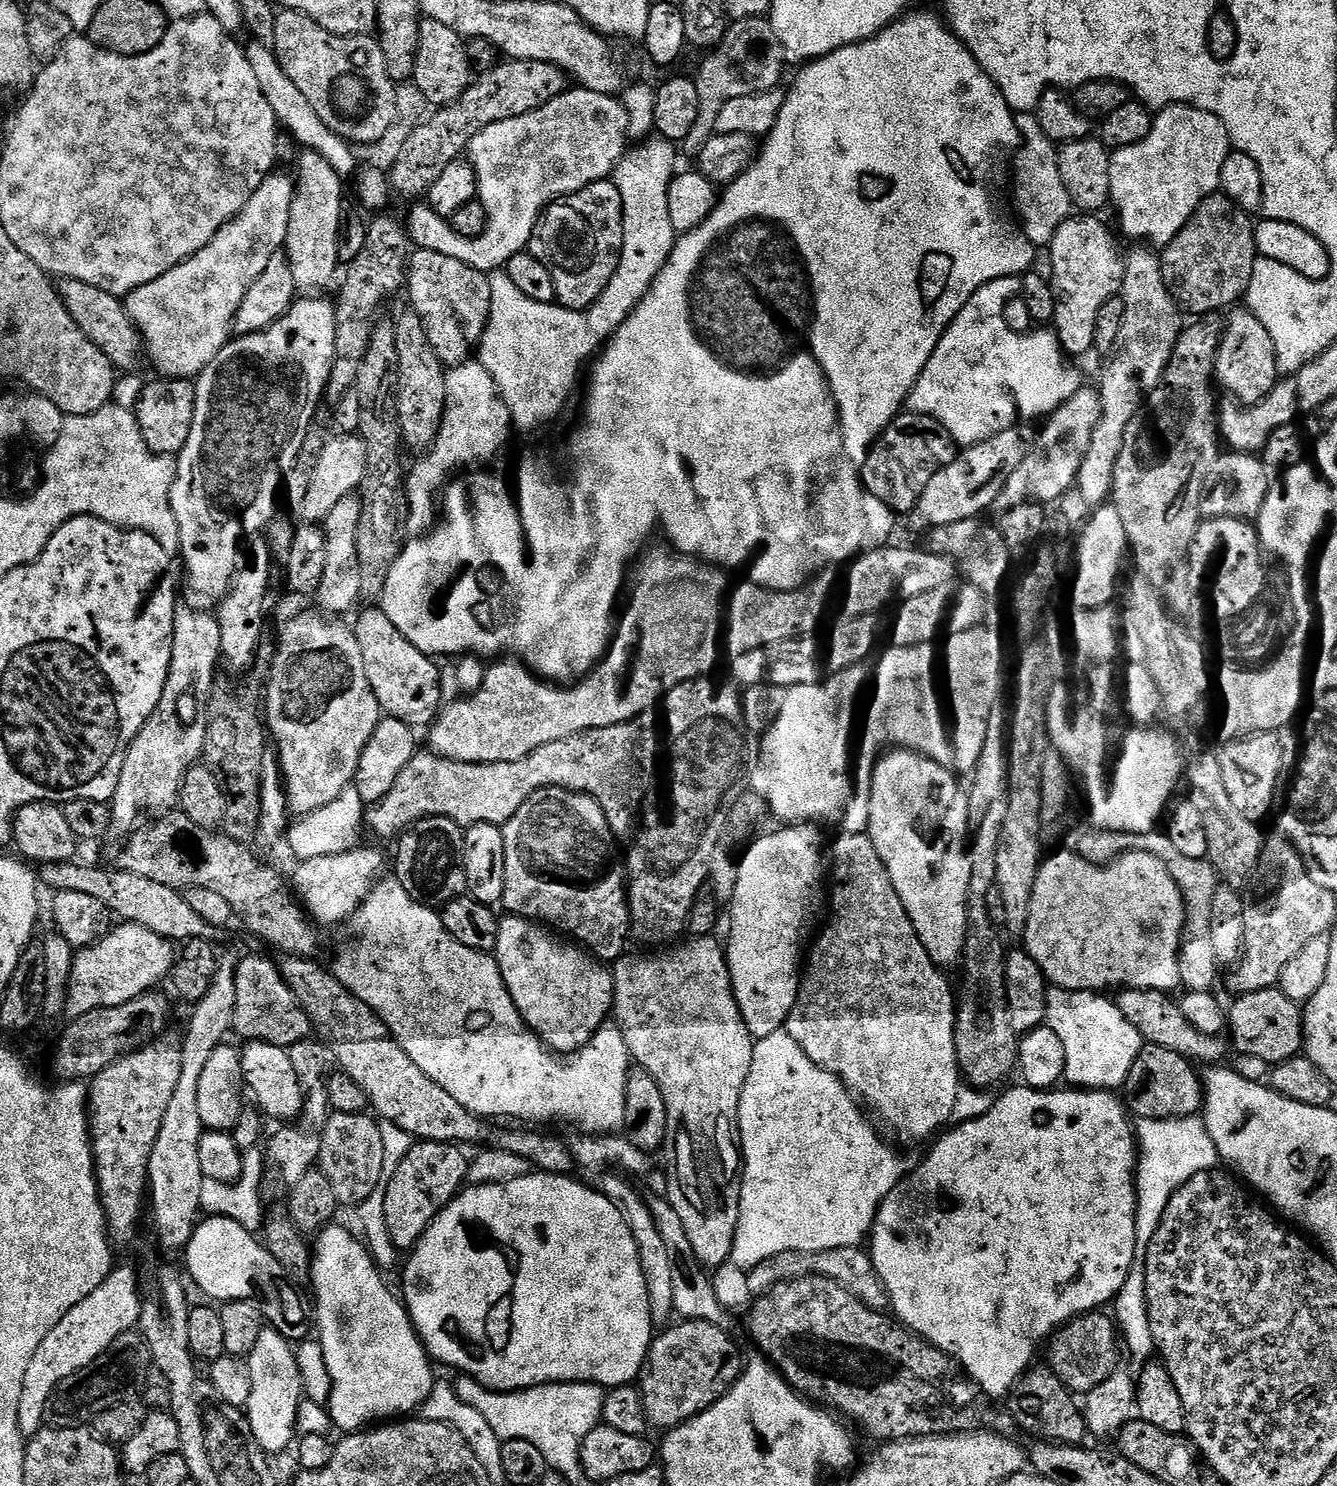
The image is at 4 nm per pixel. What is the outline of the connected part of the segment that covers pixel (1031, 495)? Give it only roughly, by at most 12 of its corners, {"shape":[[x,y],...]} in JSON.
{"shape":[[1081,387],[1047,417],[994,505],[1059,501],[1102,414]]}

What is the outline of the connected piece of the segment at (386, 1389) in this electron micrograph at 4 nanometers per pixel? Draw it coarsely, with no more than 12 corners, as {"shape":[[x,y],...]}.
{"shape":[[368,1248],[311,1249],[341,1433],[415,1413],[434,1364]]}

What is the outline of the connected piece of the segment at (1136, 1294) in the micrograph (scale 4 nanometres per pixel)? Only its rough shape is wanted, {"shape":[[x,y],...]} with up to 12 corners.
{"shape":[[1203,1119],[1140,1120],[1136,1257],[1140,1300],[1148,1247],[1170,1198],[1217,1167]]}

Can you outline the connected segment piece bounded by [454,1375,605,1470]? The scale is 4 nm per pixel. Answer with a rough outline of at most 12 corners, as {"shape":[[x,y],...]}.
{"shape":[[469,1376],[458,1398],[493,1437],[530,1442],[549,1469],[579,1465],[605,1389],[543,1384],[492,1392]]}

